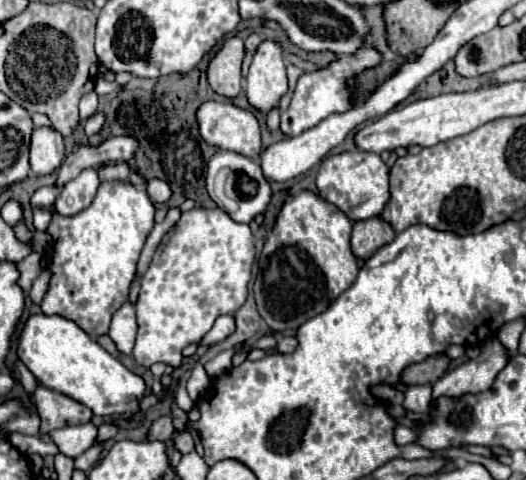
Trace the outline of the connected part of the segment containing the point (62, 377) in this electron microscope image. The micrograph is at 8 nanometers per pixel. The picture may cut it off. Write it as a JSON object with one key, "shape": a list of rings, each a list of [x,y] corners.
{"shape":[[[44,314],[30,316],[20,334],[18,356],[42,386],[88,406],[94,416],[130,418],[140,410],[140,400],[146,392],[144,380],[130,372],[118,358],[110,356],[72,320]]]}

